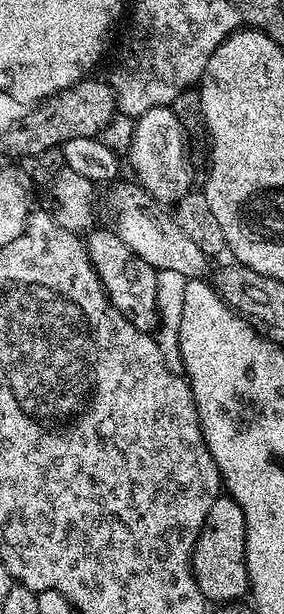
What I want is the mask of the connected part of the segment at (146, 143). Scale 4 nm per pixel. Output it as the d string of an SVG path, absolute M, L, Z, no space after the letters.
M155 106L150 112L135 119L136 127L132 130L132 147L128 158L132 161L135 181L144 187L154 201L161 204L175 204L182 196L190 192L188 186L192 178L188 175L188 154L184 151L186 132L178 124L171 106Z

